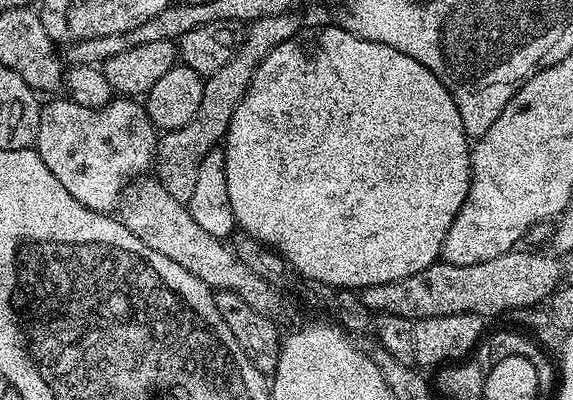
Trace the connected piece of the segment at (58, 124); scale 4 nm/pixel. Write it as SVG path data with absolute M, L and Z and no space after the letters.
M51 98L51 100L42 105L39 110L39 129L37 130L37 138L34 142L34 149L38 152L41 162L45 162L45 166L49 166L49 170L53 174L53 178L57 178L57 182L61 182L61 186L69 194L73 194L73 198L77 202L81 202L86 208L92 208L94 212L102 212L104 214L112 211L111 207L119 200L119 191L123 188L126 180L131 180L134 176L139 176L142 172L152 171L153 165L157 160L157 129L147 116L146 107L142 103L136 102L131 98L115 98L111 103L103 108L86 108L80 104L74 104L70 98L62 98L63 100L55 100L59 98Z

